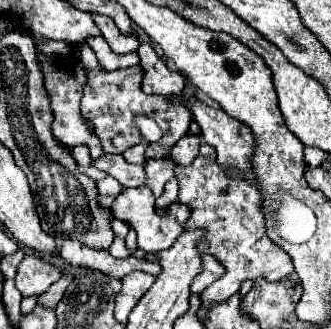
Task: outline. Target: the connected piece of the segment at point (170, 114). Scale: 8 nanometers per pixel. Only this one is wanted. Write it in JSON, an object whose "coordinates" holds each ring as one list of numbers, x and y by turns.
{"coordinates":[[78,45,78,57,82,59,84,67,88,69,88,87,84,89,82,95,82,117,88,119,96,131,96,135,102,141,104,153,114,155,114,153,124,153,132,145,132,117,134,115,146,115,152,117,160,129,162,129,162,139,158,143,150,143,146,147,146,159,160,159,168,155,168,149,188,133,188,125,192,121,192,113,188,105,176,97,176,95,146,95,140,89,142,81,142,67,126,67,126,69,116,69,116,71,102,71,98,69,94,53,88,49,88,45]]}

